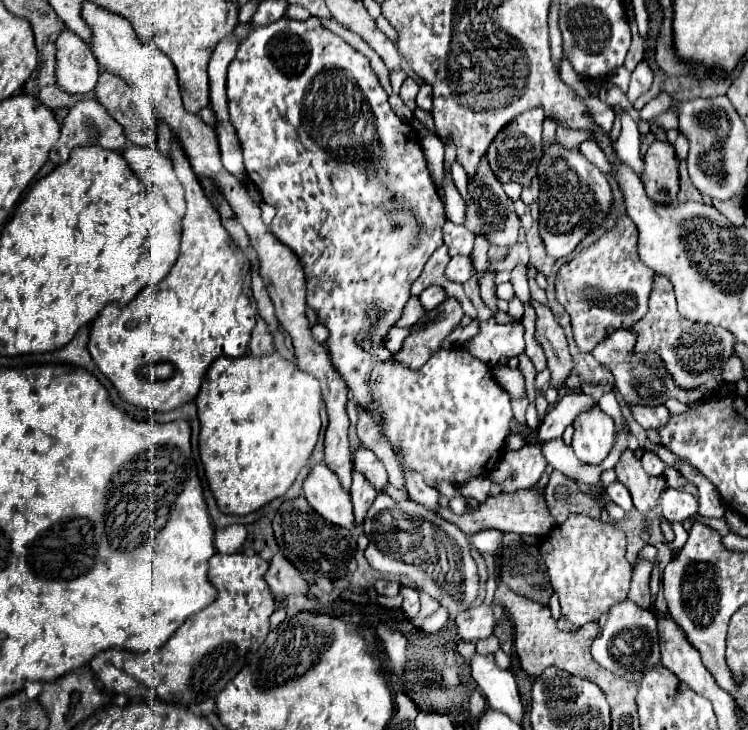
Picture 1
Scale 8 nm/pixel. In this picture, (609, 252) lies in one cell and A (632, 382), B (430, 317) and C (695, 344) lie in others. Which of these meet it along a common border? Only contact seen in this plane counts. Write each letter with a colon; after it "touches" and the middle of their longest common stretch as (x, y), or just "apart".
A: touches (608, 335)
B: apart
C: touches (648, 302)

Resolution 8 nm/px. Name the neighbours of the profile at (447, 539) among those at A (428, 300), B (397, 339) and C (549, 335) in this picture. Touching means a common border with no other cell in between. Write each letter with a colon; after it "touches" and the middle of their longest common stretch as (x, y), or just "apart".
A: apart
B: apart
C: apart

